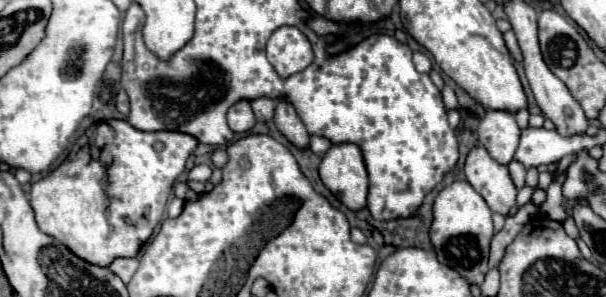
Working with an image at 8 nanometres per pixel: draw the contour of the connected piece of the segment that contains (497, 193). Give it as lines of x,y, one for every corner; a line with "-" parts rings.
477,146
469,150
463,172
467,182
485,198
493,212
503,216
509,214
511,206
515,204
517,188
511,182
507,166
497,164
483,146

